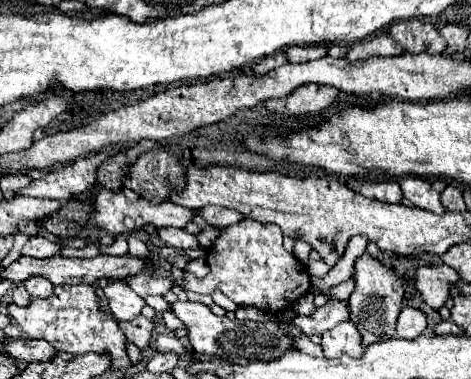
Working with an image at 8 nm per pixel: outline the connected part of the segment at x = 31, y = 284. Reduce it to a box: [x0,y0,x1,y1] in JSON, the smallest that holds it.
[24,276,54,298]

